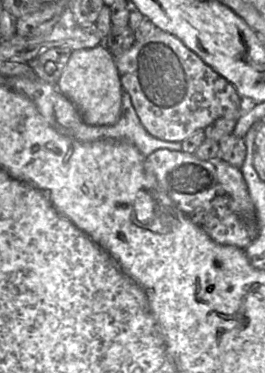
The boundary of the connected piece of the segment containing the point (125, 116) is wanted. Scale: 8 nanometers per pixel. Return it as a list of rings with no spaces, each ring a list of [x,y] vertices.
[[[124,90],[121,95],[121,115],[114,125],[95,126],[80,122],[72,133],[79,141],[127,142],[134,145],[145,157],[162,148],[182,151],[181,142],[161,140],[146,131],[134,109],[130,95]]]

